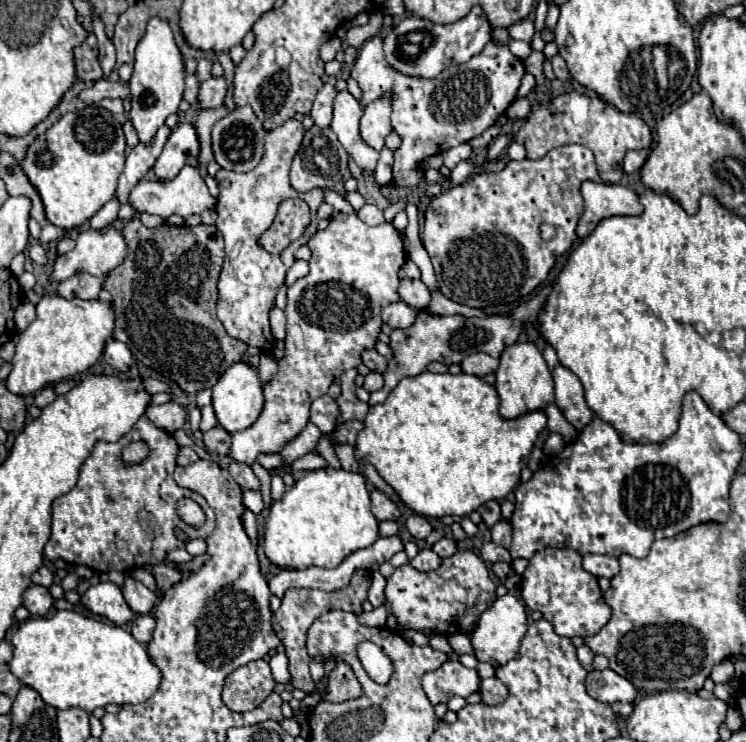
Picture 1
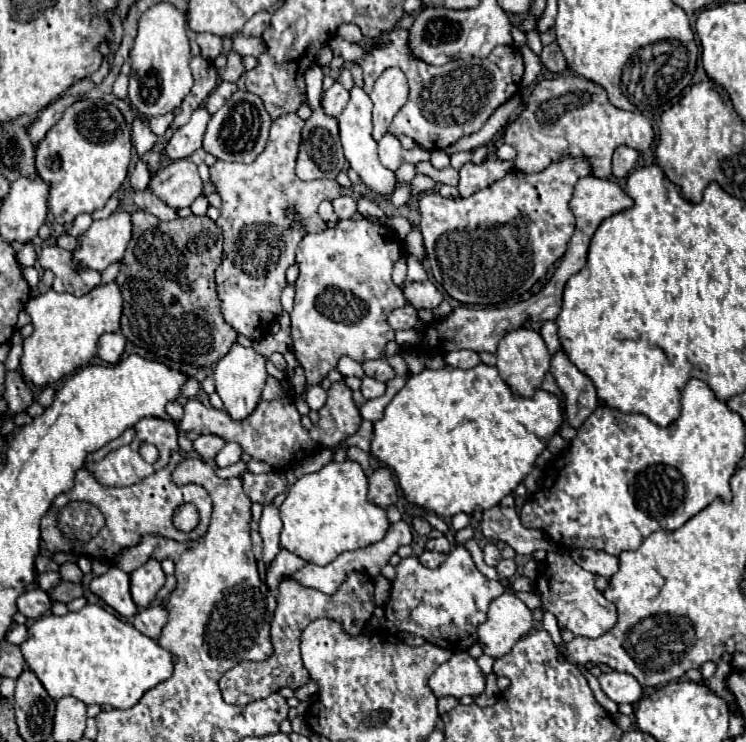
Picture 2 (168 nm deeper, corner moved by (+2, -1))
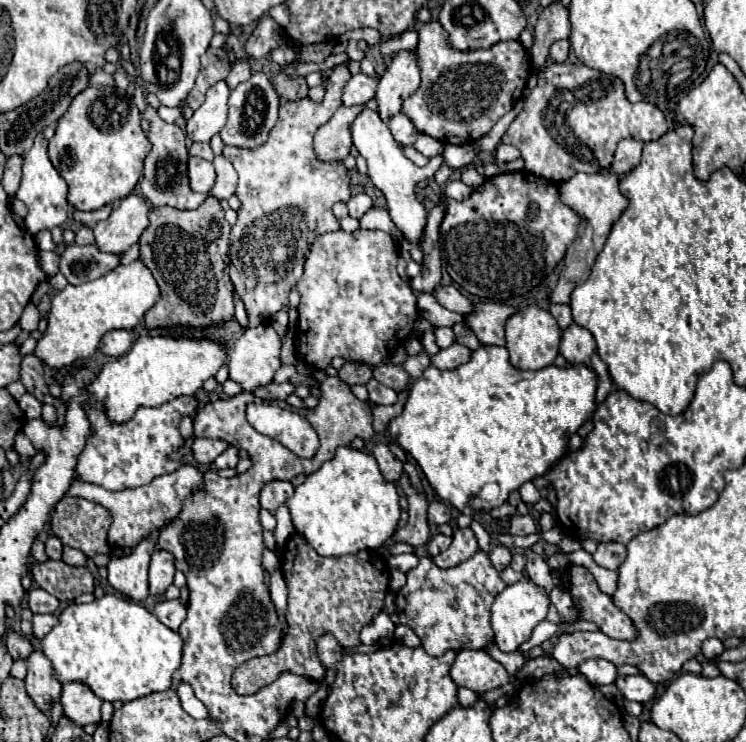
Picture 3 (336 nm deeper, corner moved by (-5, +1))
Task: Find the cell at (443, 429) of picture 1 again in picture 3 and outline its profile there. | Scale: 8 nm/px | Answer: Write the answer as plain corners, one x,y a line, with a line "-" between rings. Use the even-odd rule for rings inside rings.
482,345
472,351
468,363
456,369
440,371
430,365
410,387
404,411
400,417
390,421
388,431
392,439
418,461
444,503
454,505
464,515
474,515
482,509
488,511
502,505
510,491
516,491
522,483
544,475
548,467
566,453
568,439
596,411
596,385
598,377
586,365
548,365
538,371
520,371
510,363
506,347
-
490,481
500,485
500,497
494,503
476,497

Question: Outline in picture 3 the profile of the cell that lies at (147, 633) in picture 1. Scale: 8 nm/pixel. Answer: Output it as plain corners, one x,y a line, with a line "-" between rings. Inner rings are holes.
180,599
174,601
160,601
154,605
152,613
172,631
178,631
178,627
182,625
182,621
186,619
186,603
182,603

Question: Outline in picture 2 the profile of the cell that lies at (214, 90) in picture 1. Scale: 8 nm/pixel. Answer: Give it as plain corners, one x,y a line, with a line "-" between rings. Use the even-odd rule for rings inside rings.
231,51
231,53
227,55
227,65
225,65
223,69
217,69
217,77
219,77
221,81
235,83
235,81
241,77
243,71
245,71
245,69
243,69
243,65
241,65
241,55
237,55
235,51

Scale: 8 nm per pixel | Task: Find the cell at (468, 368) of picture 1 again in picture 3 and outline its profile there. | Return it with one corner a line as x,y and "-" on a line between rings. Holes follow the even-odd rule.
452,343
450,347
446,349
440,349
436,355
432,355
432,365
438,367
440,371
446,371
446,369
456,369
464,363
470,361
470,349
460,345
460,343

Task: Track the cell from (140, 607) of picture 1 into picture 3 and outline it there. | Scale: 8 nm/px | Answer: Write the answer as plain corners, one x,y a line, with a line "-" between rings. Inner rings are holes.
160,549
152,555
150,561
150,593
152,595
162,595
168,585
172,585
176,567
174,567
174,557
172,553

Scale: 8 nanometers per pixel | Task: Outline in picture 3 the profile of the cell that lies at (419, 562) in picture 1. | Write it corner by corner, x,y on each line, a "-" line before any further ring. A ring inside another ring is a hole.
470,527
458,529
458,531
454,533
454,537
452,537
452,545
450,545
444,553
440,553
440,555
434,559
434,563
436,563
438,567
448,569
448,567
454,567
454,565
470,559
476,551
478,551
478,543
476,543
476,537
474,537
472,529
470,529

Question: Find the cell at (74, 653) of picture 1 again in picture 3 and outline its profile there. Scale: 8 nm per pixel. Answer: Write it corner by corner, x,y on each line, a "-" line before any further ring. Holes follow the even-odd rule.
104,595
94,599
92,603
68,605
60,615
58,623
52,631
42,639
42,651
52,661
58,679
66,681
82,681
90,685
90,689
102,701
134,701
138,697
146,697
154,691
166,691
172,683
172,673
180,667
182,657
182,637
162,625
144,605
138,601
126,599
122,595

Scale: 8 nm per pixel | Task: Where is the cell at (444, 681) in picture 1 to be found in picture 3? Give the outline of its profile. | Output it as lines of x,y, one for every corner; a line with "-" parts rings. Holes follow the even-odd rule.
472,649
458,651
450,675
458,687
468,687
478,695
508,683
508,673
498,661
494,661
486,651

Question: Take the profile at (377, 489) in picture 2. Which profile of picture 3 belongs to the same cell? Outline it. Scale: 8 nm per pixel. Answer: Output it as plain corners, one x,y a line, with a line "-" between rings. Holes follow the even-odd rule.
376,443
374,449
372,449
378,465
380,465
380,471
384,473
384,477
388,481
398,481
400,479
400,473
402,473
402,461
388,449
386,443

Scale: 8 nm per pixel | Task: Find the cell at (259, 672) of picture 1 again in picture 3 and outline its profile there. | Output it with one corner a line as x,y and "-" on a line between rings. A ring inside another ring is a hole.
294,533
280,553
280,569
288,587
288,635
282,647
266,657
256,657
242,663
232,677
232,687
240,695
256,693
270,685
280,673
292,671
312,681
322,681
324,665
316,657
316,639
332,633
340,645
360,645
360,631
382,611
390,583
390,569
378,551
360,551
354,555
320,557
300,533

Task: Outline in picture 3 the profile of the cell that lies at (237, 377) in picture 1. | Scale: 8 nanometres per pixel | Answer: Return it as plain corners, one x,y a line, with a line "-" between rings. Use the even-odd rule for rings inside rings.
258,325
244,331
244,335
230,347
228,351
228,367
230,367
230,379
238,381
244,391
254,391
254,387
268,385
276,373
280,363
280,347
282,339
274,331
272,325

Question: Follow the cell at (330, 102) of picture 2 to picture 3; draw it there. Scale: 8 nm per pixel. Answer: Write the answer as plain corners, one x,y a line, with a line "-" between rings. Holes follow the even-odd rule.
364,73
352,75
350,83
346,83
344,87
344,95
342,95
344,105
364,105
366,101
374,99
376,85
378,85
378,77
370,77

